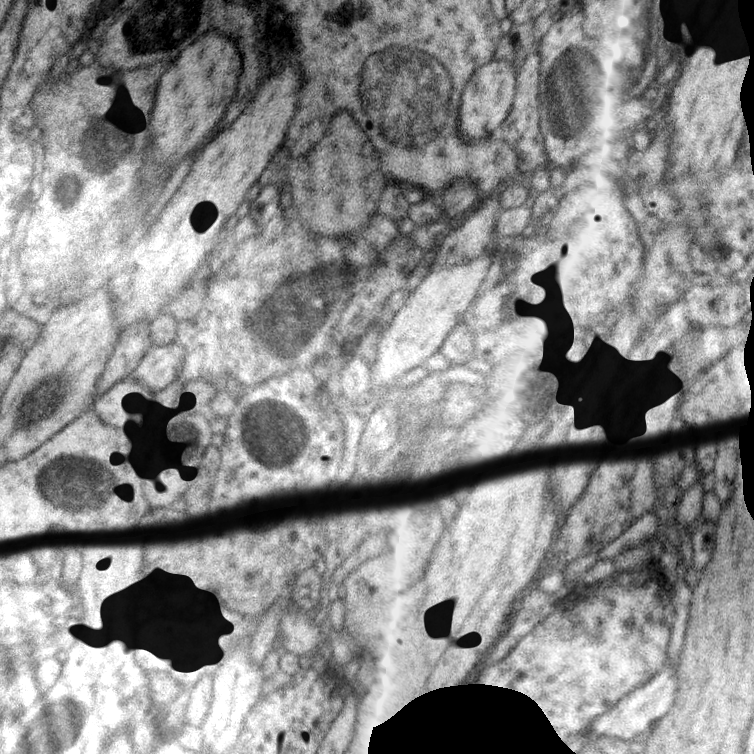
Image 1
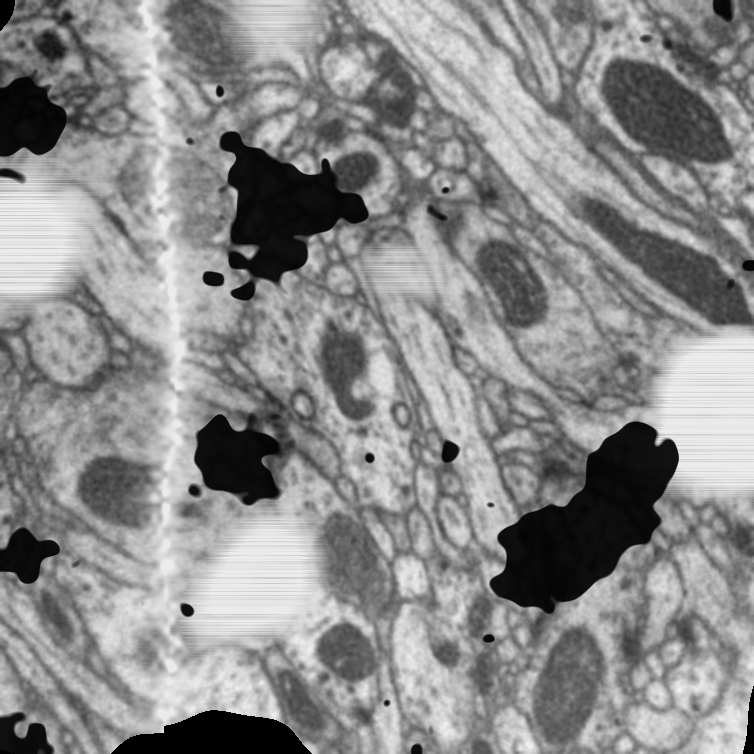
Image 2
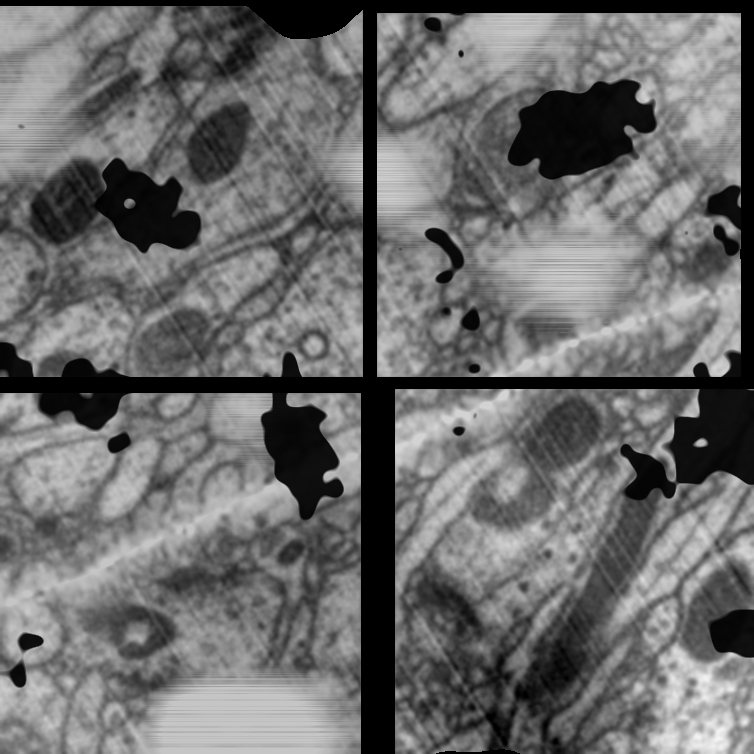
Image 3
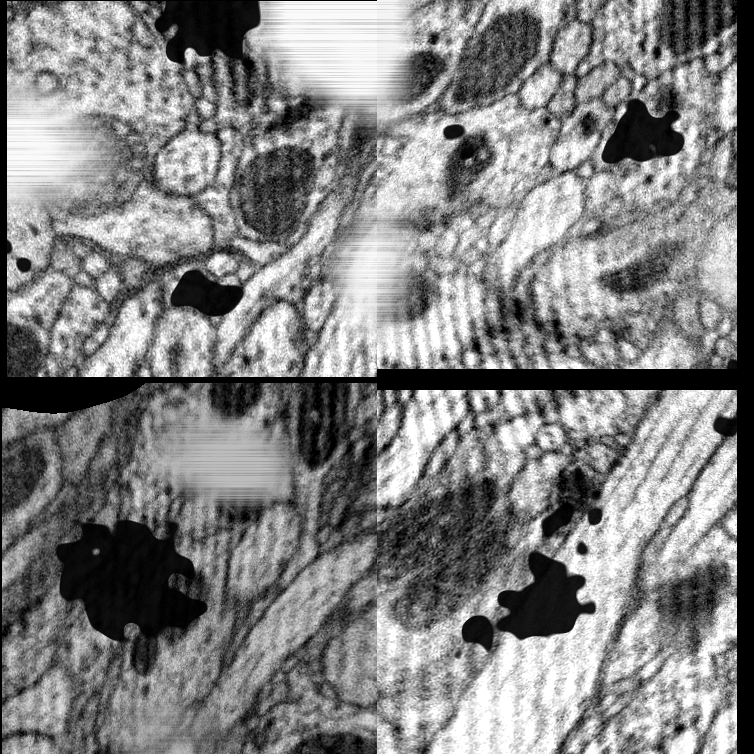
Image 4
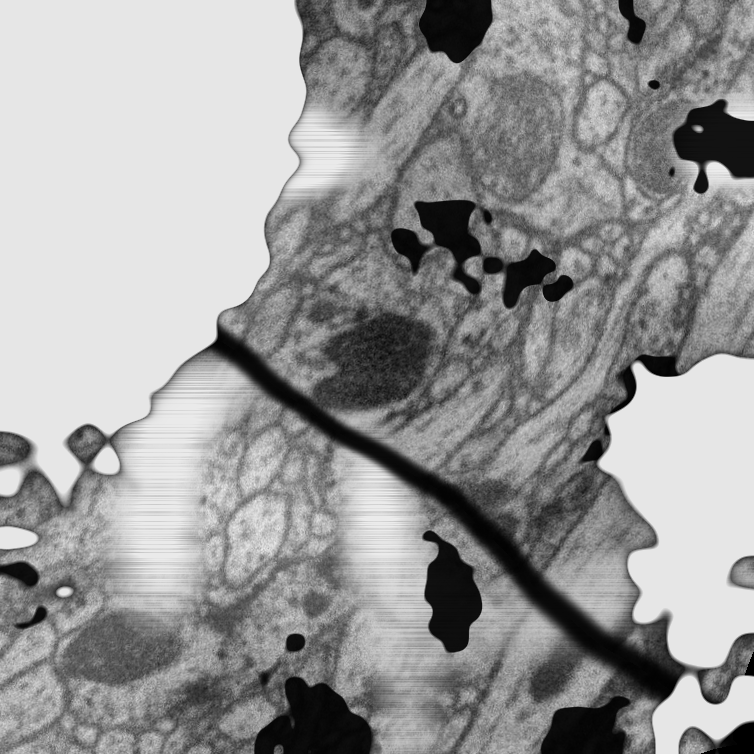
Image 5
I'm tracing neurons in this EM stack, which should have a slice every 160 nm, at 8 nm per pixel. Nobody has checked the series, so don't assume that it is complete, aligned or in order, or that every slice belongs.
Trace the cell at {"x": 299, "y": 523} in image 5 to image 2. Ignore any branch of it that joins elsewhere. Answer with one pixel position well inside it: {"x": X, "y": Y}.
{"x": 524, "y": 481}

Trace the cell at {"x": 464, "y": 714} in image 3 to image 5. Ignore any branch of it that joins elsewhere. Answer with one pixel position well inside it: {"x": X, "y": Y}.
{"x": 459, "y": 725}

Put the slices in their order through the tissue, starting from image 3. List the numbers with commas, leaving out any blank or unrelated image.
3, 2, 5, 4, 1

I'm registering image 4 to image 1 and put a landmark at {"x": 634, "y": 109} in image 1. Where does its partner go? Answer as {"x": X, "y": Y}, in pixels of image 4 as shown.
{"x": 331, "y": 243}

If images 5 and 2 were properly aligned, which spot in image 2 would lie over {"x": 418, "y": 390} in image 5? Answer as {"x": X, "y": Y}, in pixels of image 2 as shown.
{"x": 363, "y": 314}

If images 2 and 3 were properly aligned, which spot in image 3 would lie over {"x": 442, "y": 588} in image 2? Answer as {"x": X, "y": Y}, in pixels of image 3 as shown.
{"x": 152, "y": 484}

